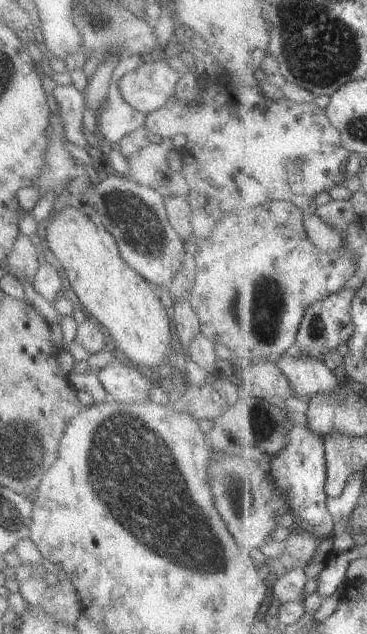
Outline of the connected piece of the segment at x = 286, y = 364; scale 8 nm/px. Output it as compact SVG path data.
M284 354L274 362L288 376L293 385L295 397L302 398L307 403L314 394L337 392L343 381L335 376L324 363L324 359L319 357L308 354L299 356Z

